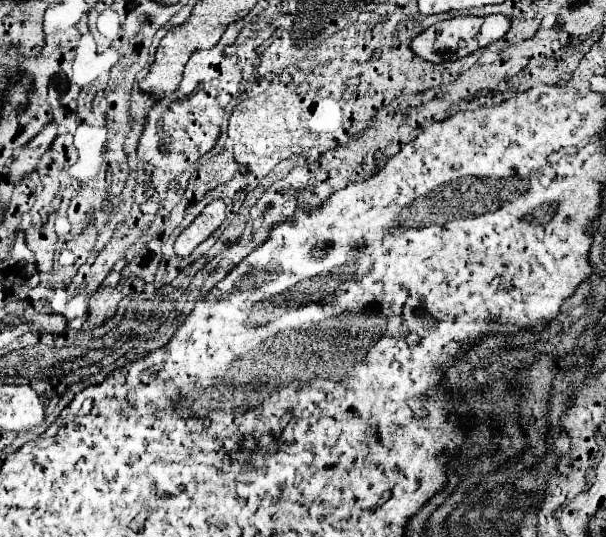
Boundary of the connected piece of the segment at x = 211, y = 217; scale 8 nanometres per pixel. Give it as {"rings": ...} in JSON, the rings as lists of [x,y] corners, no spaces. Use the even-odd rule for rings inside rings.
{"rings":[[[222,199],[210,201],[204,207],[204,211],[178,235],[174,243],[176,255],[188,257],[196,249],[196,245],[200,245],[212,231],[216,231],[222,225],[224,211],[226,211],[226,203]]]}

